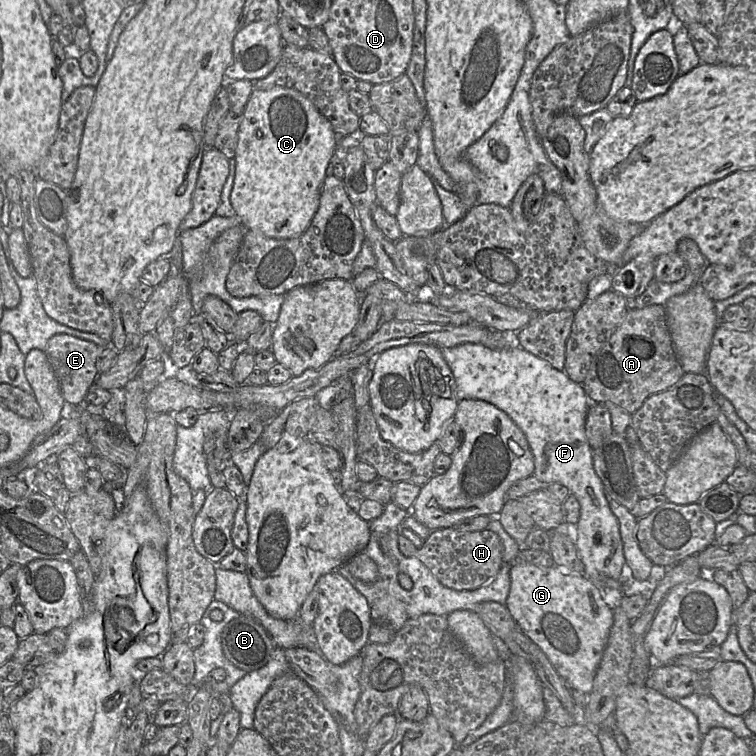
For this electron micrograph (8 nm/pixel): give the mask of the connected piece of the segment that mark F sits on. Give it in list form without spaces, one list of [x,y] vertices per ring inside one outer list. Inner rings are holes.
[[[464,343],[455,347],[444,348],[441,350],[443,358],[445,359],[453,373],[456,382],[456,396],[458,401],[464,399],[478,399],[489,402],[497,408],[499,408],[500,410],[504,411],[513,420],[513,422],[522,430],[528,441],[529,447],[534,458],[535,469],[533,476],[535,476],[539,481],[543,482],[544,484],[560,483],[564,485],[568,488],[571,495],[575,496],[575,498],[578,500],[580,504],[580,518],[577,524],[574,527],[571,527],[571,533],[573,535],[576,548],[578,550],[578,555],[584,565],[583,574],[590,578],[592,581],[598,581],[605,576],[611,577],[616,580],[624,579],[627,570],[626,561],[623,553],[623,543],[619,532],[619,522],[609,507],[603,483],[594,470],[592,459],[593,450],[591,449],[585,434],[586,417],[591,402],[589,401],[583,386],[572,381],[567,376],[565,371],[555,369],[549,362],[531,354],[530,352],[524,350],[521,347],[509,347],[501,350],[493,350],[481,344]]]

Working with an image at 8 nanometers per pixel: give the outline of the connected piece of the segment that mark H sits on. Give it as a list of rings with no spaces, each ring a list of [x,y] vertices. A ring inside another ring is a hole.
[[[453,527],[434,530],[421,548],[399,535],[398,544],[403,555],[418,558],[443,586],[454,590],[475,590],[483,586],[497,575],[503,565],[502,541],[488,529],[474,532]]]

